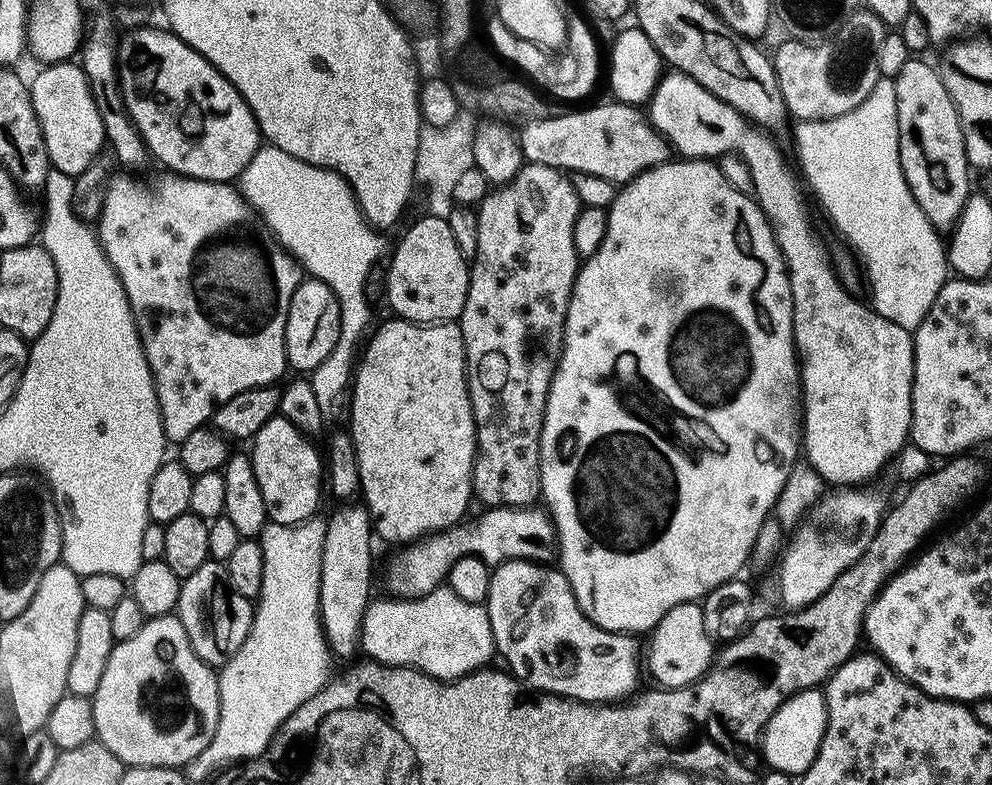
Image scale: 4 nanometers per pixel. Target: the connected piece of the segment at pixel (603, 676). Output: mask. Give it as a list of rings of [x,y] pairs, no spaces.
[[[532,560],[503,561],[492,568],[486,607],[499,659],[501,656],[508,663],[507,671],[525,689],[540,694],[567,696],[570,700],[582,700],[585,704],[611,704],[627,701],[641,687],[642,648],[636,645],[637,637],[608,632],[590,622],[578,606],[578,598],[574,598],[574,590],[559,567]]]

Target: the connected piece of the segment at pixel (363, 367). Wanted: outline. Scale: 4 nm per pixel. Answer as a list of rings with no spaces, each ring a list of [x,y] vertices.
[[[391,318],[376,333],[371,333],[362,355],[354,368],[354,379],[350,385],[350,400],[352,396],[352,441],[354,450],[358,454],[360,467],[360,492],[363,503],[372,515],[372,527],[375,535],[389,540],[396,546],[405,546],[431,533],[441,532],[452,525],[459,524],[465,519],[464,511],[468,503],[473,503],[472,467],[476,457],[476,427],[472,417],[472,403],[468,397],[468,363],[464,360],[464,343],[459,323],[445,322],[442,324],[412,324],[408,320]]]

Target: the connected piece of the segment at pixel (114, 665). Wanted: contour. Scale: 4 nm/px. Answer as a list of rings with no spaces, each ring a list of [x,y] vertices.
[[[175,615],[154,616],[143,623],[133,636],[125,640],[123,637],[113,647],[106,674],[102,674],[102,682],[98,682],[98,690],[91,697],[95,739],[126,766],[179,769],[197,758],[214,737],[219,718],[218,676],[192,649],[183,624]]]

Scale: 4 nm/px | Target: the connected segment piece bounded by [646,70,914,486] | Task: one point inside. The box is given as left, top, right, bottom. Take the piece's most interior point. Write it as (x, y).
(856, 368)

